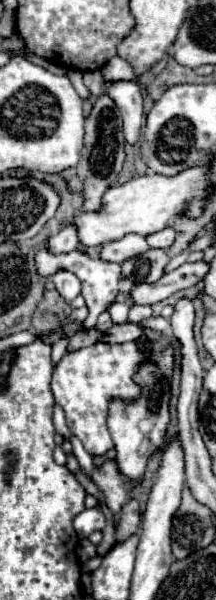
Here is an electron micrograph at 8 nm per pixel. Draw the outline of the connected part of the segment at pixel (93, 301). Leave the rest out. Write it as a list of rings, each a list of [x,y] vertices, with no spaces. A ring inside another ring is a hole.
[[[41,249],[35,255],[35,263],[37,263],[37,271],[41,275],[45,275],[45,277],[53,275],[57,269],[67,269],[67,271],[71,271],[71,273],[75,273],[79,277],[81,287],[83,287],[81,289],[81,295],[83,295],[85,305],[89,309],[89,317],[83,321],[83,327],[87,327],[87,329],[95,327],[97,317],[103,311],[107,311],[107,307],[115,301],[115,297],[119,293],[119,283],[123,279],[123,273],[121,273],[121,265],[119,263],[109,263],[109,261],[103,261],[101,257],[91,257],[91,255],[83,253],[83,251],[69,251],[69,253],[57,255],[57,253],[51,253],[47,249]]]

